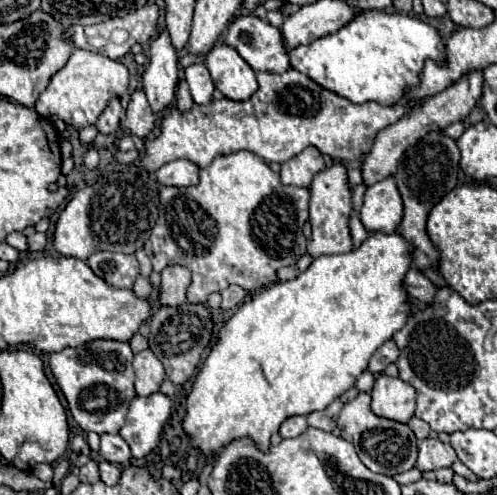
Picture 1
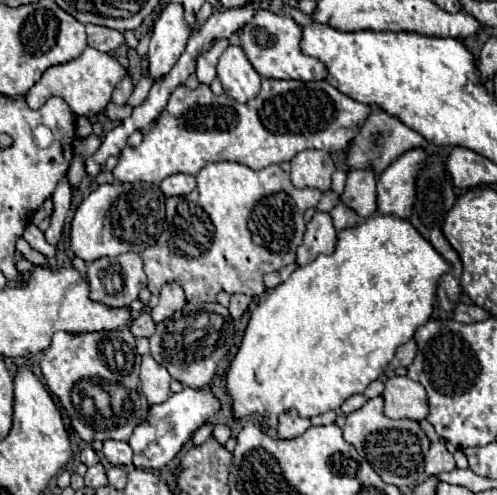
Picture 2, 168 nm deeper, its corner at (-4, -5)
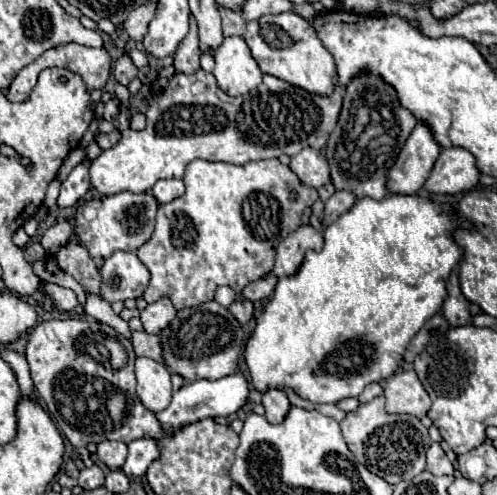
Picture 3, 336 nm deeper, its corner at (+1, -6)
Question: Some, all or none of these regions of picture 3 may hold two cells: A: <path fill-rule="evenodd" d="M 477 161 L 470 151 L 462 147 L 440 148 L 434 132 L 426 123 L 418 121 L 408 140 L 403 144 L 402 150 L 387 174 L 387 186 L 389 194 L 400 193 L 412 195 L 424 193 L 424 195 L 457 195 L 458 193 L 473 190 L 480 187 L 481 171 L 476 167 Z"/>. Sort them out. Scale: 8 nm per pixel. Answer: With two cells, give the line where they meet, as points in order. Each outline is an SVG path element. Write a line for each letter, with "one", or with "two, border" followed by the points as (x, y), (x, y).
A: two, border (441, 148), (421, 187), (421, 192)

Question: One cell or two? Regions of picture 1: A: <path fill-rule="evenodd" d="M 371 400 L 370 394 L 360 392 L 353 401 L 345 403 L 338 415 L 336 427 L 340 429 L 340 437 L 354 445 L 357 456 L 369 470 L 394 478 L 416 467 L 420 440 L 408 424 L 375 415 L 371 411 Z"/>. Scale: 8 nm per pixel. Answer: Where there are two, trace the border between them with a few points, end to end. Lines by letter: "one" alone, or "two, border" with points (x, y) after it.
A: one

